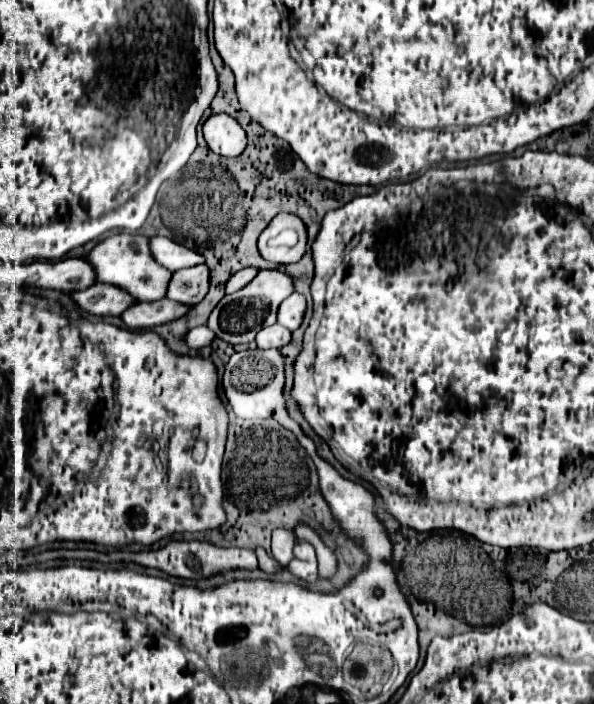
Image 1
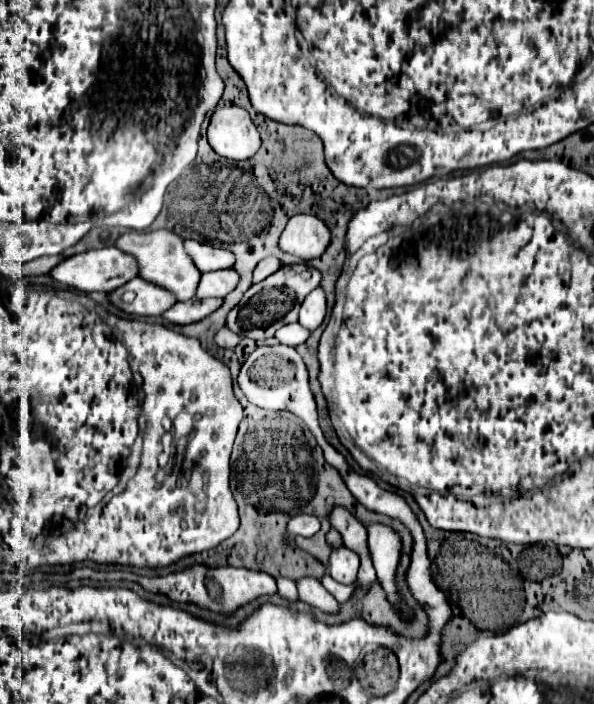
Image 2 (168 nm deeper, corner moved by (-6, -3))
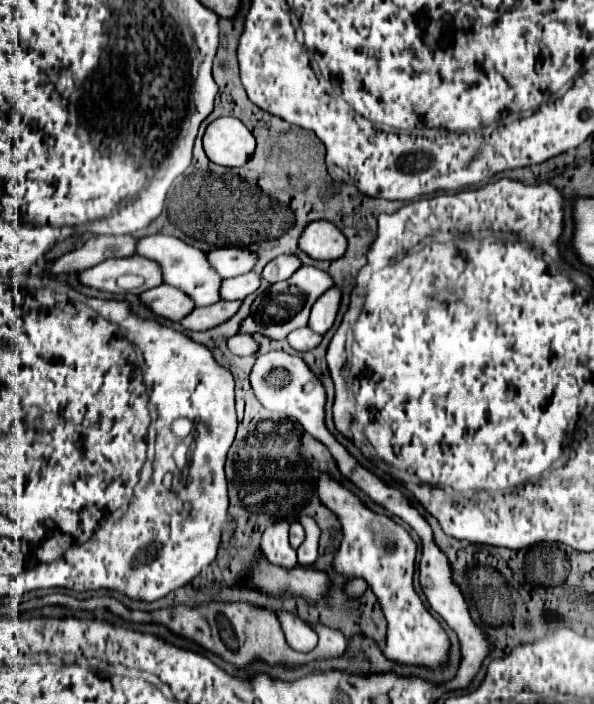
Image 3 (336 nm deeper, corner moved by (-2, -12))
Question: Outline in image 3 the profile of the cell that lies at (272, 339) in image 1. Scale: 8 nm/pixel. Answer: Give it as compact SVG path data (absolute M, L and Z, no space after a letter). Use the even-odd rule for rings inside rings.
M300 328L300 330L288 334L288 342L290 342L290 346L296 352L312 350L312 348L316 348L320 344L320 340L322 340L322 336L316 334L316 332L312 332L310 328Z

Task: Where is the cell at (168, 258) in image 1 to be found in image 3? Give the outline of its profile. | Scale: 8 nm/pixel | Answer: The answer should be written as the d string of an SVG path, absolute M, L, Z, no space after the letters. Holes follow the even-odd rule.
M218 248L208 252L206 256L212 268L216 268L216 272L222 278L234 278L240 274L246 274L252 270L256 262L256 254L246 252L242 248Z

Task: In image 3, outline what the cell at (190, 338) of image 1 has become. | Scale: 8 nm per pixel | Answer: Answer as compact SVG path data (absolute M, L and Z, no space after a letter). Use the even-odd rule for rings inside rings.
M234 334L228 338L228 350L236 356L248 356L248 354L258 350L258 344L248 334Z

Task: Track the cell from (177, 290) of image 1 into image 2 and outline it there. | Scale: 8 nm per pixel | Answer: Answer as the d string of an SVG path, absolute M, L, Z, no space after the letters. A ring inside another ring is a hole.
M224 269L224 271L212 271L204 273L200 279L200 287L196 291L196 299L206 299L206 297L220 297L228 295L238 287L240 275L234 269Z

